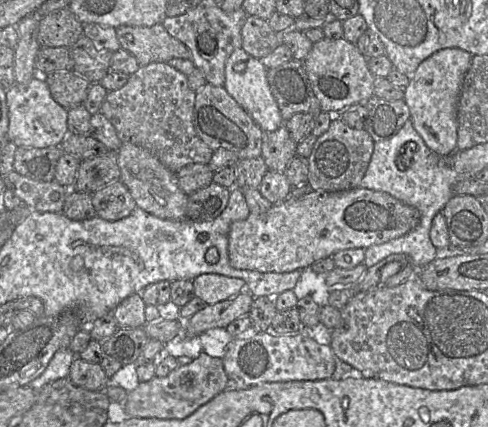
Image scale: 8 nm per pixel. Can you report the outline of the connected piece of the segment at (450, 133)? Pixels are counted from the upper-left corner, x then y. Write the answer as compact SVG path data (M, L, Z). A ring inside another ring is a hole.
M459 48L441 49L420 63L404 89L403 100L410 110L409 120L425 145L440 157L450 157L457 150L458 102L472 57L472 54Z

